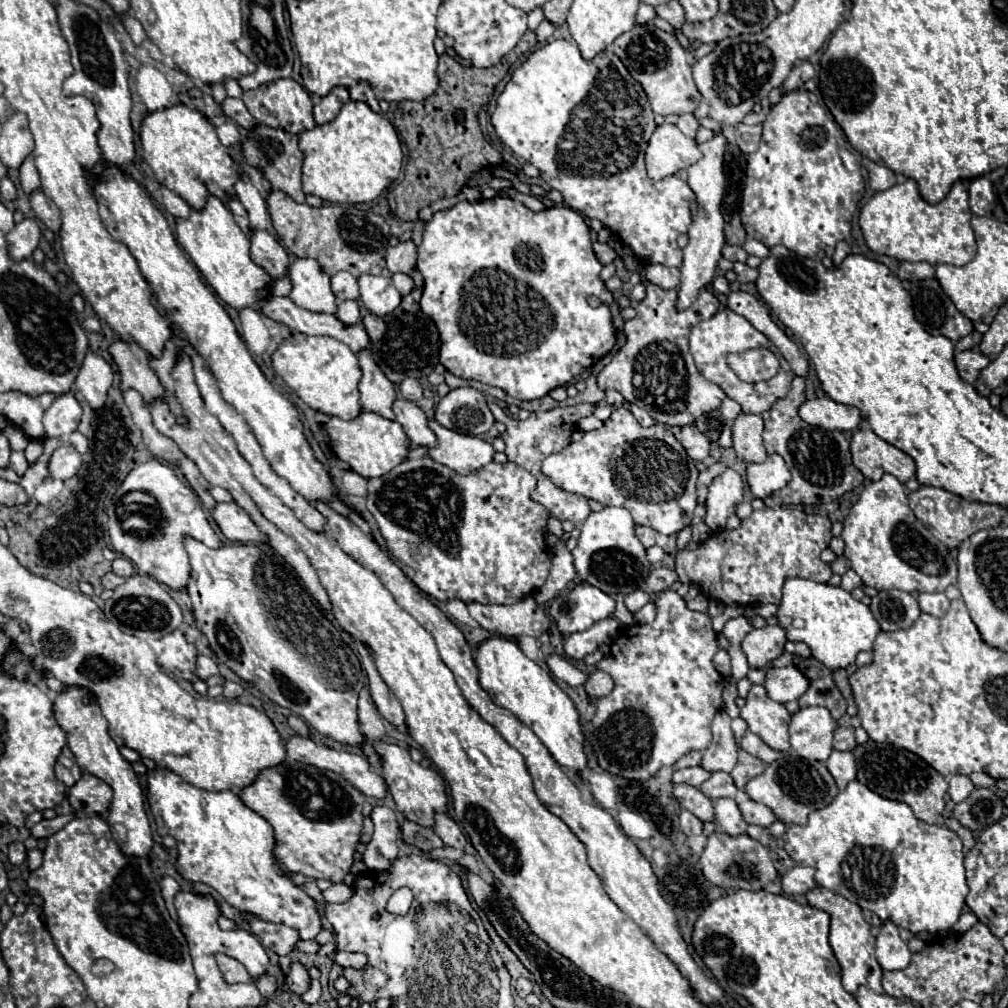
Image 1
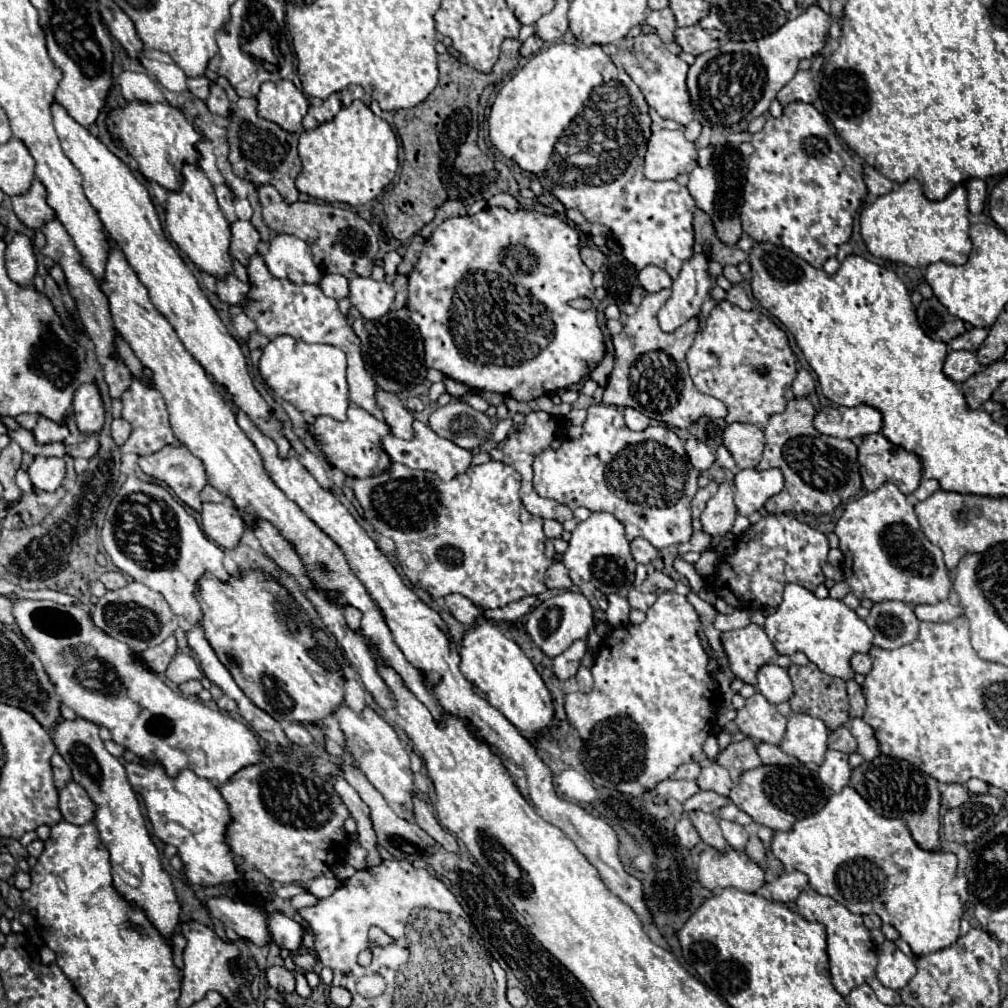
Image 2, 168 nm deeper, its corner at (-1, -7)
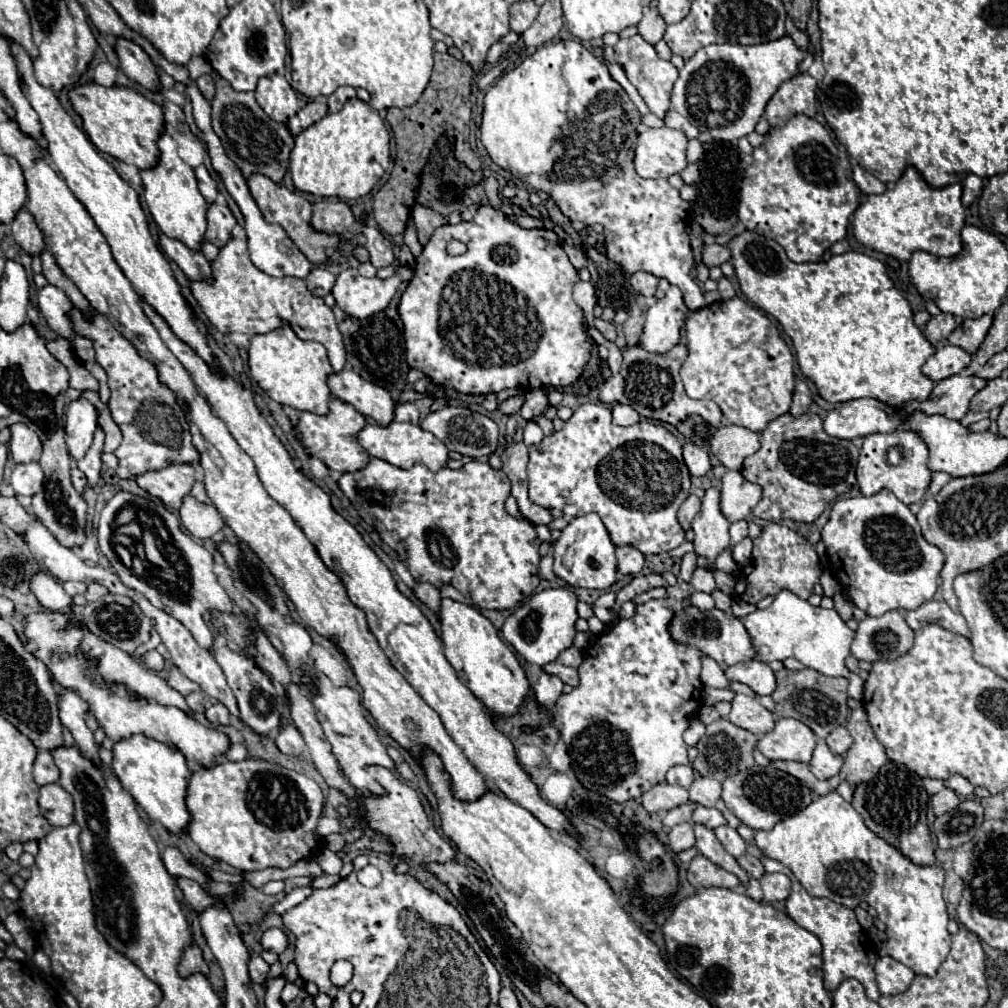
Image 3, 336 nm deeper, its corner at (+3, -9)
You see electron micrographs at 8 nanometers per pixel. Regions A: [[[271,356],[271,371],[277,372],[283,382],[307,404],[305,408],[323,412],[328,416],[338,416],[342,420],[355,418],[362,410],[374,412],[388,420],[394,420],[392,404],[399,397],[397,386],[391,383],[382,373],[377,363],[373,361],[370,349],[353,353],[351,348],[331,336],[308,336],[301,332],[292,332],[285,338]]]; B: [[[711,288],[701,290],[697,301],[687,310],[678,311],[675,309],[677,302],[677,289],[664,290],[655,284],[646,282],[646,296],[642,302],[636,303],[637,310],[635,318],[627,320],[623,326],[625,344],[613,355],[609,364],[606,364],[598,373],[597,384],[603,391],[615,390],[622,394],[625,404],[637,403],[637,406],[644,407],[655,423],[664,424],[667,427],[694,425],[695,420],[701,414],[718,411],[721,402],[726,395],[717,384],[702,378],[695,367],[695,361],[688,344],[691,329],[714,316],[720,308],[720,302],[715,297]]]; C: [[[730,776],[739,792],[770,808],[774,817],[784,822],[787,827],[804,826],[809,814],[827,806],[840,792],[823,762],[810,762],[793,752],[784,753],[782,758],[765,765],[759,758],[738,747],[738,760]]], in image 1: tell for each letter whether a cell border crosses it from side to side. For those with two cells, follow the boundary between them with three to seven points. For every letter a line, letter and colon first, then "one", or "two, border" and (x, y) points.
A: two, border (356, 353), (357, 364), (361, 372), (360, 379), (357, 382), (357, 389), (362, 409)
B: one
C: two, border (765, 765), (759, 773), (751, 777), (742, 786), (742, 791)

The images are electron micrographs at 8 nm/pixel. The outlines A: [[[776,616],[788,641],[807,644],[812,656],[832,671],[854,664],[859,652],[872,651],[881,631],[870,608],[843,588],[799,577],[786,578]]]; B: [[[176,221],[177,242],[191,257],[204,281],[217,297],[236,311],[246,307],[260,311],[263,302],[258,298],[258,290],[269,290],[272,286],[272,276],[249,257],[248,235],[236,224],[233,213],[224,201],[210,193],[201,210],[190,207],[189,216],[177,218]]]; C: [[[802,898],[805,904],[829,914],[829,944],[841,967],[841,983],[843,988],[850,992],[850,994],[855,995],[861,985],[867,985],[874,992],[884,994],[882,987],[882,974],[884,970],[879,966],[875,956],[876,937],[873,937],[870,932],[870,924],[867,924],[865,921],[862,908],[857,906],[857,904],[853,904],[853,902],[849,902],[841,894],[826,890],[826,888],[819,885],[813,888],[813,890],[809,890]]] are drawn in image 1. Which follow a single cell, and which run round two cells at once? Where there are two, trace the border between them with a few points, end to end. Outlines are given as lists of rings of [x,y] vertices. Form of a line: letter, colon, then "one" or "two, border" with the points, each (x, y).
A: one
B: one
C: one

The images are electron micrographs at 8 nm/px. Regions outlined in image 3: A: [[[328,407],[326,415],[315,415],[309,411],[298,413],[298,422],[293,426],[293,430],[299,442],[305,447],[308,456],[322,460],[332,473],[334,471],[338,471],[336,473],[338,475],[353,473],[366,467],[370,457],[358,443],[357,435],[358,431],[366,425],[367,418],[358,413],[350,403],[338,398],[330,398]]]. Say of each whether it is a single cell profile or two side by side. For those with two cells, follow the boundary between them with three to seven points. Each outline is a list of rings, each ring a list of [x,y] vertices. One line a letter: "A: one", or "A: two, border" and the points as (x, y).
A: one

